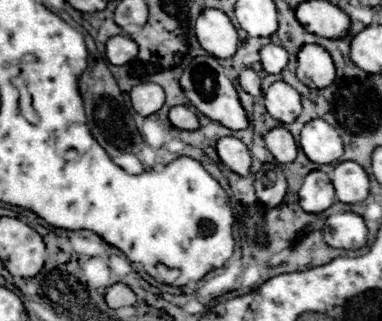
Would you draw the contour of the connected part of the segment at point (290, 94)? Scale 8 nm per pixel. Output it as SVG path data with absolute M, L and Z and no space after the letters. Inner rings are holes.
M274 82L264 94L266 110L282 124L290 124L302 112L300 94L286 82Z

